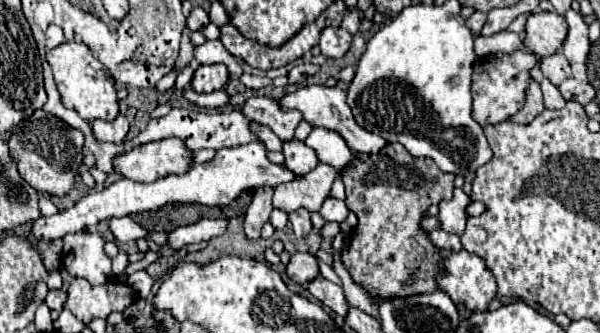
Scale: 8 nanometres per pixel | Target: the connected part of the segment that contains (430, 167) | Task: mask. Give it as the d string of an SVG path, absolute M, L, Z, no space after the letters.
M389 143L377 155L371 155L365 161L353 159L341 177L347 193L345 203L349 211L359 217L359 225L351 235L349 249L341 255L341 261L351 277L363 285L371 297L409 297L435 291L435 275L443 271L443 263L437 247L429 241L429 235L419 227L419 223L425 217L429 205L439 203L441 199L451 199L455 175L439 171L439 167L435 167L435 163L431 163L427 157L413 157L401 143Z

